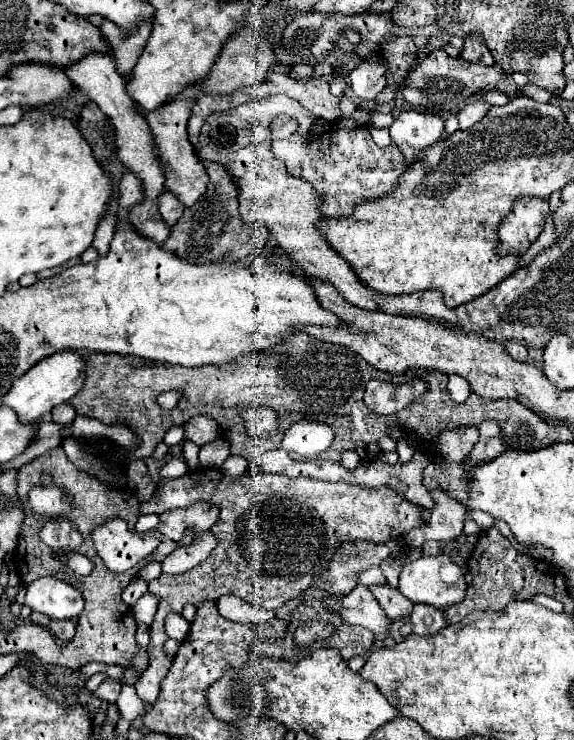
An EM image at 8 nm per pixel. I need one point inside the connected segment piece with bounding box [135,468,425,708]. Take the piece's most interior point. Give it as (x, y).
(279, 533)

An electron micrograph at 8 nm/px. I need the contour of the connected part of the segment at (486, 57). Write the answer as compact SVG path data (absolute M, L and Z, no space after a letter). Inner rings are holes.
M465 36L465 46L461 50L461 58L467 62L481 62L485 66L495 64L493 56L489 54L489 48L477 36Z

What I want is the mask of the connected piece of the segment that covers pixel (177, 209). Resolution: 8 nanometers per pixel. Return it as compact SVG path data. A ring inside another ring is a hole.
M163 190L163 192L161 192L161 196L157 198L157 204L159 204L159 214L161 214L161 218L163 218L169 226L173 226L173 224L181 218L183 208L185 208L175 194L169 194L169 190Z

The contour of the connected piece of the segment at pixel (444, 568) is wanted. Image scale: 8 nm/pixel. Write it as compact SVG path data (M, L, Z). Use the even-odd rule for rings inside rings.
M439 554L439 556L421 556L419 560L413 562L405 562L403 570L399 574L399 584L397 584L399 592L403 596L407 596L411 602L423 602L423 604L431 604L435 608L445 608L451 606L455 602L461 602L465 596L465 570L459 568L447 554ZM441 572L449 572L451 576L455 574L455 578L445 580L445 576ZM459 578L461 578L461 586L459 586Z

